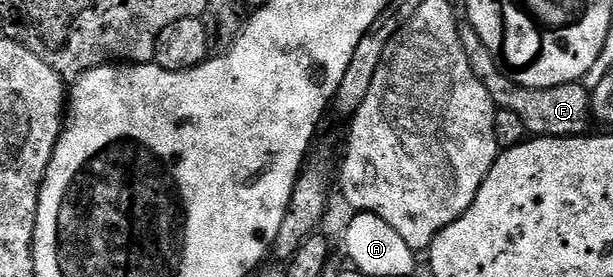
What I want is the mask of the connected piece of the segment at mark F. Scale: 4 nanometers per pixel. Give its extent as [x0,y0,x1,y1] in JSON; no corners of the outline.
[457,22,591,137]

